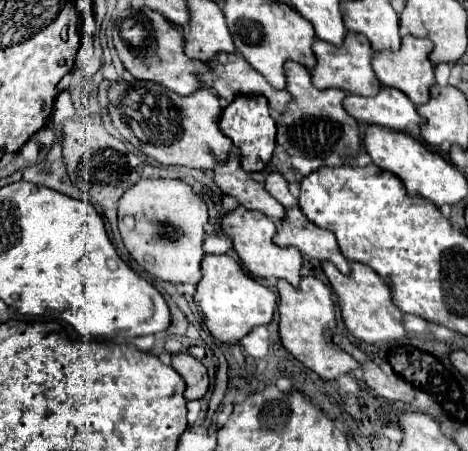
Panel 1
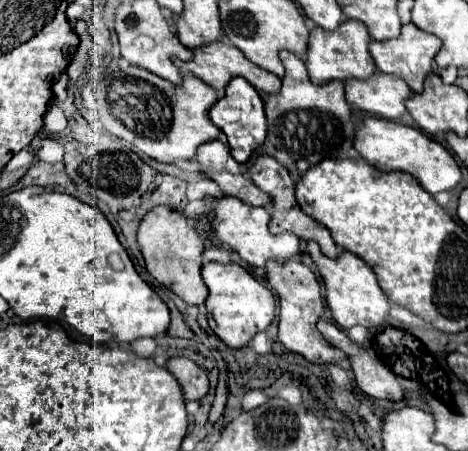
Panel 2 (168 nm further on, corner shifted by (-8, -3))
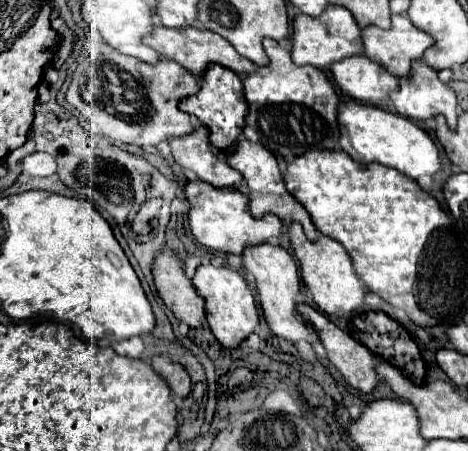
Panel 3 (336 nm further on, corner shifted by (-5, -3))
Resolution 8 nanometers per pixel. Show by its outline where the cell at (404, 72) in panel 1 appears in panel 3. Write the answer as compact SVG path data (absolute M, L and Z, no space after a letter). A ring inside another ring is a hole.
M393 16L391 18L391 30L381 30L381 28L363 28L363 46L365 46L365 56L371 58L373 62L379 62L385 70L389 70L395 78L403 78L411 72L411 62L421 60L423 52L435 42L429 34L423 30L415 28L409 18L405 16Z

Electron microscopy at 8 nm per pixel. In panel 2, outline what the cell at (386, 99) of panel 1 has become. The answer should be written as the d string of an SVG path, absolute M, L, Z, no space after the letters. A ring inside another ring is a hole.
M376 72L368 80L346 80L346 100L352 108L386 120L396 120L404 114L404 100L412 90L404 80Z

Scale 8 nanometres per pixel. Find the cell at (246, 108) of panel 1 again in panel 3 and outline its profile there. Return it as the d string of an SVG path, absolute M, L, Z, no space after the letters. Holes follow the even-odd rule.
M213 64L209 72L205 72L205 82L201 82L201 90L195 96L189 96L181 102L181 110L197 116L207 128L209 128L209 140L219 150L227 150L237 142L237 138L243 134L245 118L249 114L249 104L243 94L243 82L235 72L229 72L229 68L221 68L219 64Z

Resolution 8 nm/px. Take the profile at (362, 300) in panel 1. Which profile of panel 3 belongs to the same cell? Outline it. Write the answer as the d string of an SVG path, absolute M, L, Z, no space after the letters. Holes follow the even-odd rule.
M291 224L289 240L291 240L295 256L299 260L299 266L301 266L301 278L307 284L307 288L311 290L313 300L319 306L319 310L323 310L327 316L341 318L345 314L359 310L365 304L367 288L363 286L361 278L355 274L351 256L339 242L335 242L333 238L327 238L327 236L321 236L317 242L309 242L305 238L301 224Z

